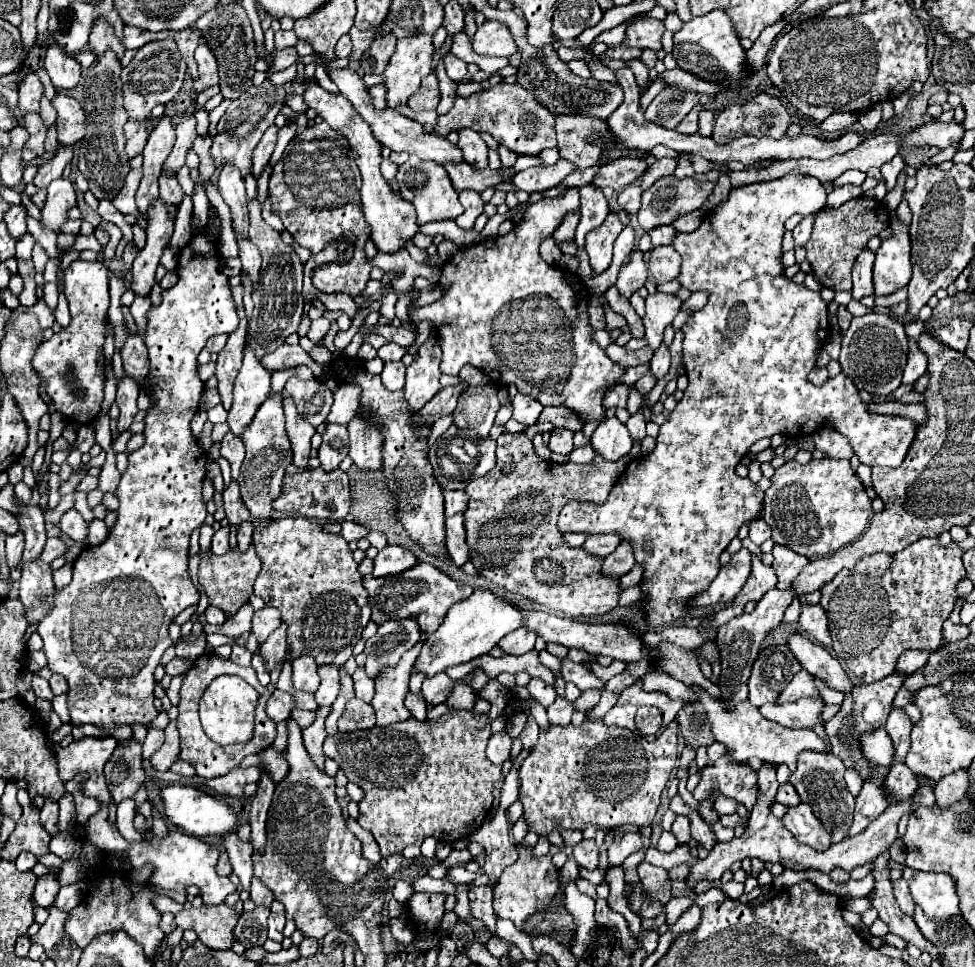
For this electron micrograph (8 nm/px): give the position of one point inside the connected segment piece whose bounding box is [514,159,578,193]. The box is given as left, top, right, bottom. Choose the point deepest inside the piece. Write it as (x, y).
(538, 178)

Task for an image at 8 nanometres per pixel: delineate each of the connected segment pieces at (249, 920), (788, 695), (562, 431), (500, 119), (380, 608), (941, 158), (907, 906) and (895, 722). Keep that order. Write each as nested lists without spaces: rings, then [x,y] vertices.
[[[256,907],[252,913],[242,913],[242,917],[234,929],[236,941],[240,941],[246,949],[250,949],[254,945],[264,945],[268,913],[270,913],[268,907]]]
[[[804,669],[798,671],[796,677],[790,681],[790,685],[782,691],[782,695],[778,697],[778,703],[792,703],[802,697],[820,697],[812,675],[806,673]]]
[[[566,427],[554,429],[554,431],[550,433],[550,443],[548,443],[550,451],[560,453],[560,455],[570,455],[572,449],[574,449],[572,437],[574,437],[574,433],[572,433],[570,429],[566,429]]]
[[[500,83],[470,97],[456,97],[452,109],[446,115],[438,117],[434,125],[434,135],[446,137],[452,131],[460,131],[464,127],[490,133],[500,145],[508,147],[518,155],[538,155],[548,147],[556,147],[554,115],[550,115],[546,107],[538,105],[538,101],[534,101],[534,95],[518,83]]]
[[[418,563],[416,567],[394,575],[394,577],[364,577],[364,587],[370,593],[370,607],[372,607],[372,621],[382,625],[390,619],[406,619],[416,617],[420,623],[422,633],[430,635],[438,629],[438,625],[444,621],[450,605],[456,601],[462,601],[472,595],[472,587],[466,583],[458,583],[440,569],[436,569],[430,563]]]
[[[957,144],[951,145],[945,149],[940,150],[935,156],[931,158],[931,162],[934,165],[939,165],[945,161],[951,161],[957,151]]]
[[[904,879],[900,881],[892,881],[894,885],[894,895],[896,895],[896,901],[900,905],[900,909],[908,915],[912,915],[912,909],[914,909],[914,901],[910,897],[910,891],[908,891],[908,883]]]
[[[892,709],[884,729],[894,741],[894,749],[896,749],[894,757],[896,757],[896,761],[904,761],[904,757],[908,753],[908,747],[910,747],[910,731],[912,731],[910,717],[902,709]]]

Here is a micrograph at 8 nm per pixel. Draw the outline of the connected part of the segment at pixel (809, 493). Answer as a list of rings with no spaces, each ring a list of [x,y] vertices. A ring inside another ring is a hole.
[[[812,459],[806,465],[786,461],[776,469],[772,485],[764,497],[762,519],[772,529],[772,539],[778,545],[794,549],[798,555],[812,559],[828,557],[860,537],[872,515],[872,501],[866,495],[860,479],[846,459]]]

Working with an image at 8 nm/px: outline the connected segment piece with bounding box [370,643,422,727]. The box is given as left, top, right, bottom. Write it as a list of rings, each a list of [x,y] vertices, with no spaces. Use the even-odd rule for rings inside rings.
[[[420,643],[414,645],[408,653],[402,655],[398,665],[392,665],[390,669],[384,669],[374,681],[376,681],[376,695],[372,699],[372,707],[376,711],[376,725],[384,727],[390,723],[406,721],[410,717],[410,711],[404,707],[404,697],[408,693],[408,679],[412,665],[420,653]]]

